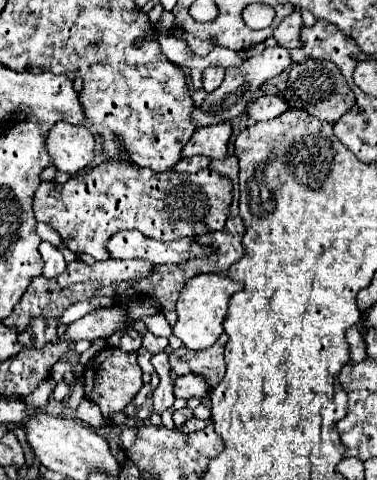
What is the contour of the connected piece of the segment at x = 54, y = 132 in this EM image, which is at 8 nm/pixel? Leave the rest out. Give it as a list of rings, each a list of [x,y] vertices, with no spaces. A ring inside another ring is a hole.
[[[58,121],[48,131],[46,151],[58,171],[76,175],[94,159],[94,135],[82,125]]]

